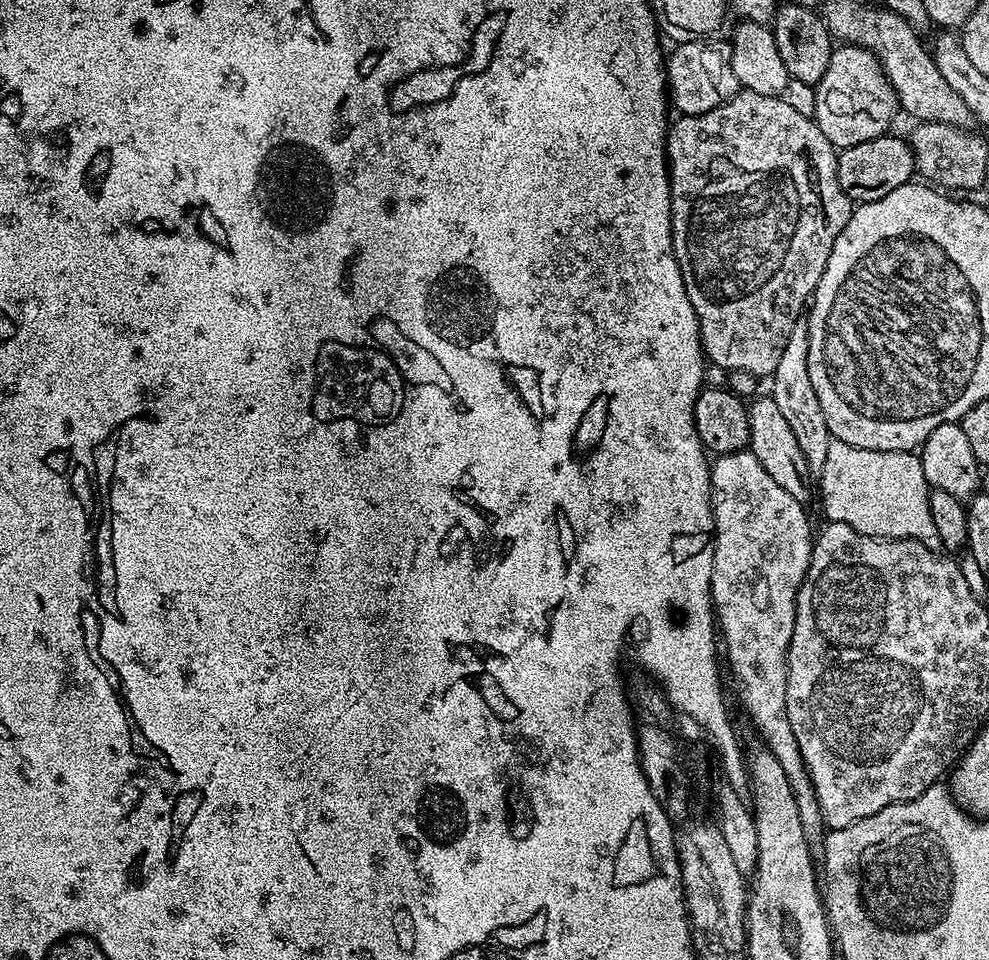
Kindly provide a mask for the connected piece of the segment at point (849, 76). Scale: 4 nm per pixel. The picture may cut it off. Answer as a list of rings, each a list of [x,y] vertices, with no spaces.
[[[841,43],[833,47],[830,66],[826,66],[826,74],[822,74],[815,91],[816,125],[837,150],[858,146],[858,142],[870,142],[870,138],[885,135],[898,113],[896,92],[888,85],[880,63],[870,50],[856,44]]]

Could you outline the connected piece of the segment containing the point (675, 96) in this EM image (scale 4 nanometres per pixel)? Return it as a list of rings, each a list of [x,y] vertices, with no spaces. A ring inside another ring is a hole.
[[[693,38],[690,40],[686,40],[675,45],[676,49],[673,50],[672,56],[671,52],[670,55],[667,57],[666,60],[666,71],[668,74],[668,90],[670,93],[670,100],[671,103],[674,105],[675,111],[677,108],[677,113],[680,116],[701,116],[702,114],[706,114],[710,110],[714,110],[718,106],[722,106],[729,100],[730,98],[734,98],[737,92],[741,91],[740,83],[738,82],[738,78],[734,78],[734,66],[732,65],[732,49],[731,47],[725,46],[724,48],[720,44],[716,44],[720,42],[713,42],[711,39],[708,38]]]

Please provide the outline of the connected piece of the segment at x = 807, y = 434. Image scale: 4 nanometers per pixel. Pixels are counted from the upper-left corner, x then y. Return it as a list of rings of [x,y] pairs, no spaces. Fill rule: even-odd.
[[[801,316],[795,323],[794,330],[790,332],[789,341],[786,342],[786,349],[782,350],[781,361],[775,367],[770,380],[772,400],[777,403],[778,411],[786,417],[786,422],[790,425],[790,430],[793,431],[802,454],[806,454],[809,472],[819,474],[826,462],[826,453],[829,452],[830,442],[833,439],[828,433],[826,417],[822,415],[822,405],[810,381],[809,324],[805,317]]]

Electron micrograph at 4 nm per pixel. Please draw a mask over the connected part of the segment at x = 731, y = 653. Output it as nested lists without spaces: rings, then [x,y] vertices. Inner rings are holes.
[[[751,450],[742,452],[731,452],[725,456],[717,455],[710,464],[712,470],[712,513],[714,514],[714,522],[716,523],[716,531],[714,533],[714,566],[712,567],[712,606],[714,609],[715,619],[718,621],[718,630],[722,635],[722,644],[728,647],[728,664],[732,667],[732,672],[736,675],[736,680],[740,683],[740,700],[744,703],[744,712],[752,719],[752,724],[756,727],[756,732],[761,736],[763,747],[772,752],[774,758],[781,763],[782,770],[785,771],[786,778],[792,787],[792,793],[798,804],[798,814],[802,822],[802,830],[809,838],[823,837],[826,832],[826,825],[820,807],[818,806],[818,798],[814,794],[814,786],[808,777],[808,771],[804,765],[802,754],[798,750],[798,742],[794,738],[794,730],[790,730],[790,722],[786,718],[786,682],[788,681],[788,651],[792,645],[792,635],[794,634],[794,618],[796,617],[796,599],[798,598],[798,590],[802,586],[802,582],[808,573],[810,566],[810,558],[812,557],[812,541],[814,539],[814,527],[808,521],[808,516],[804,513],[805,505],[801,501],[795,500],[790,494],[786,494],[786,490],[782,490],[782,486],[778,486],[778,482],[774,482],[774,478],[770,478],[770,474],[766,474],[766,470],[762,470],[762,462],[758,462],[758,458],[754,458]]]

